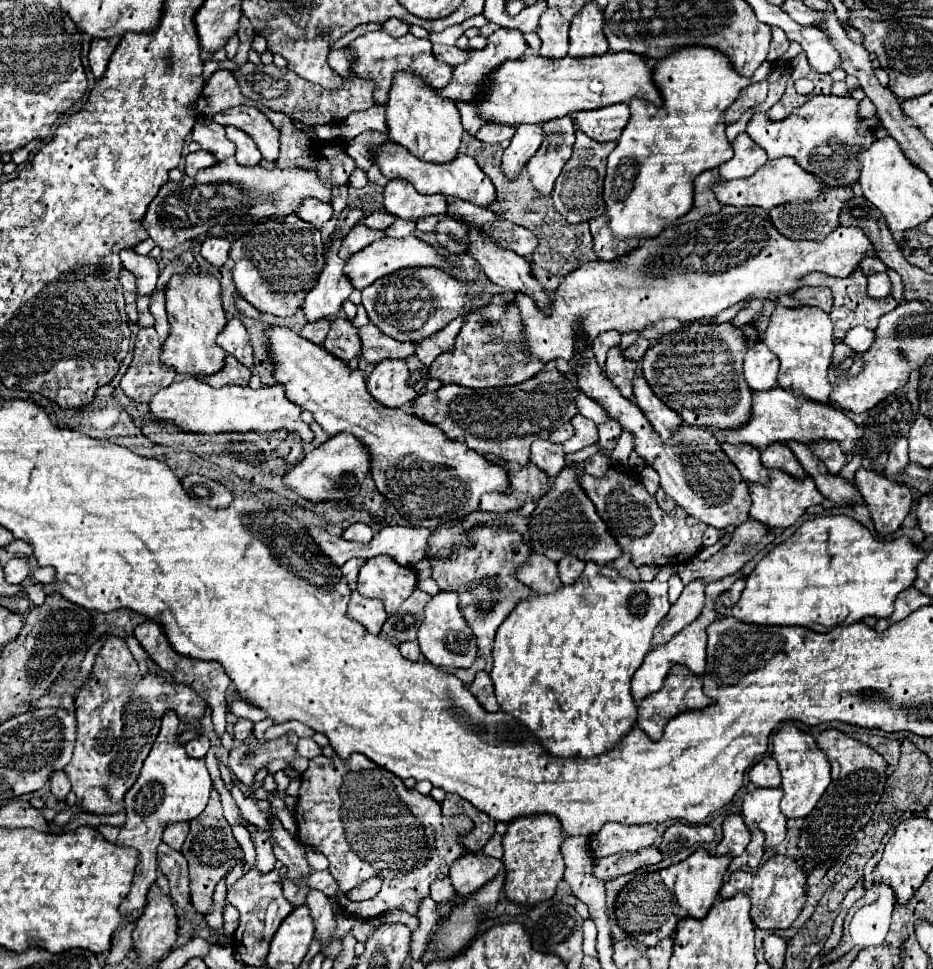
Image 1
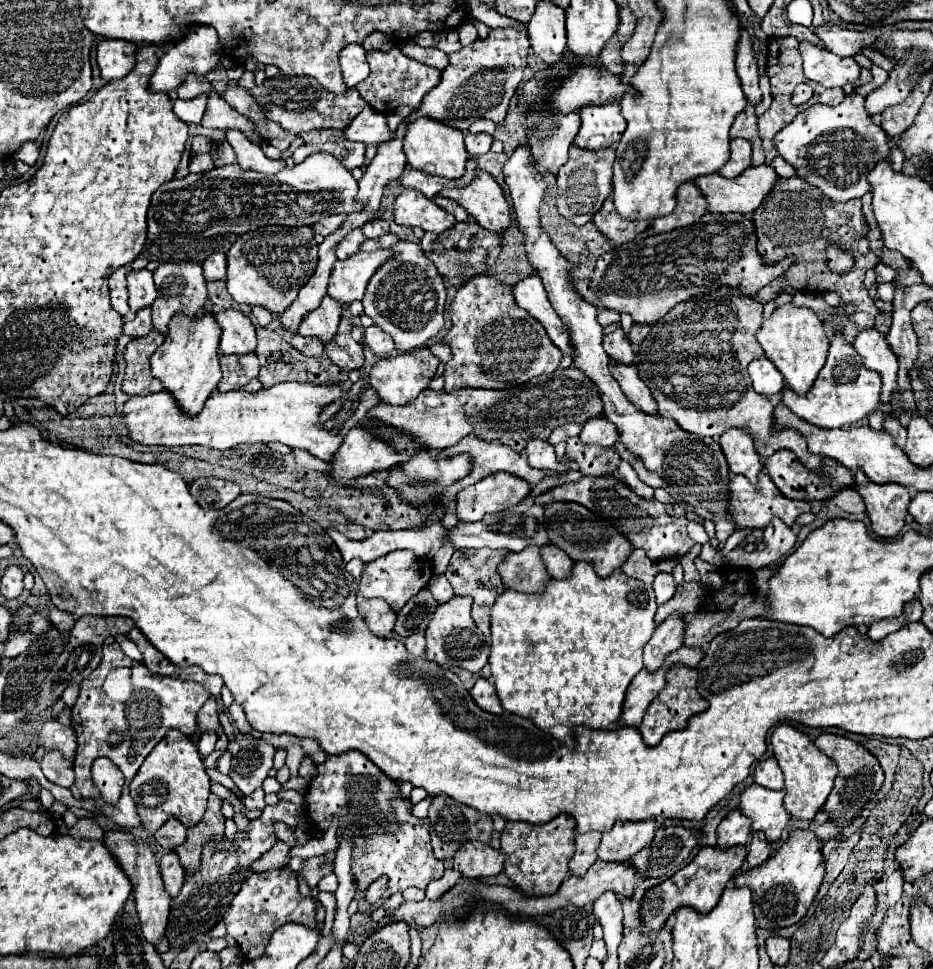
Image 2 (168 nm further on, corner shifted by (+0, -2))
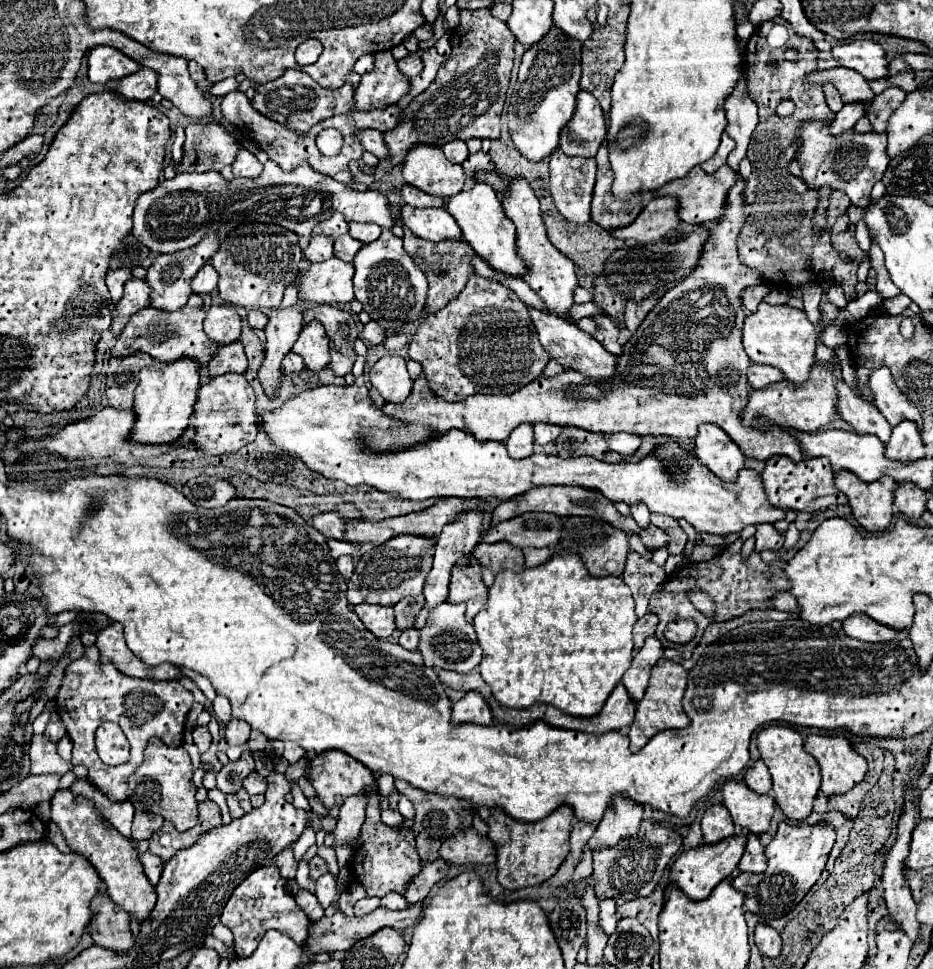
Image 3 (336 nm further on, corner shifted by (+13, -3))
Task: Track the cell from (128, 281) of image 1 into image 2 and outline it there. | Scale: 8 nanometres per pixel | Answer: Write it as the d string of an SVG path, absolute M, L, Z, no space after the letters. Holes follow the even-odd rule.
M122 266L118 270L114 270L110 274L110 296L112 296L112 306L122 314L128 316L130 314L130 306L128 306L128 292L126 292L126 274L128 274L130 266Z

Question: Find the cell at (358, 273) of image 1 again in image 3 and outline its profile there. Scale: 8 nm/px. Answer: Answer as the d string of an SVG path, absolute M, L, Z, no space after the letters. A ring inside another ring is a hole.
M337 257L323 263L311 263L293 283L299 287L299 299L309 303L349 303L353 301L353 265Z

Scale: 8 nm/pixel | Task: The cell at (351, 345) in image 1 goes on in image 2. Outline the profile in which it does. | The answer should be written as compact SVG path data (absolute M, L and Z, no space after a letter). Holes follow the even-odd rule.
M342 318L336 336L330 342L326 342L324 348L324 356L328 356L336 366L340 366L346 372L356 370L364 364L364 348L350 336L350 330L350 320Z

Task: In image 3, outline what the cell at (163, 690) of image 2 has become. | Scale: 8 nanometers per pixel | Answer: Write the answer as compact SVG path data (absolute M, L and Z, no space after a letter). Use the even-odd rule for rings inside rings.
M95 645L87 647L81 659L75 659L65 669L65 677L55 697L57 711L67 727L67 733L73 741L73 763L85 765L89 769L89 781L105 793L111 801L127 799L127 779L143 763L143 751L151 737L163 739L171 747L183 745L183 729L187 713L193 705L193 695L179 681L153 681L153 679L133 679L121 675L111 663L99 663L99 651ZM135 701L135 707L133 707ZM103 707L103 709L101 709ZM113 721L119 723L123 733L131 743L131 761L123 767L107 767L95 751L95 731L101 723Z

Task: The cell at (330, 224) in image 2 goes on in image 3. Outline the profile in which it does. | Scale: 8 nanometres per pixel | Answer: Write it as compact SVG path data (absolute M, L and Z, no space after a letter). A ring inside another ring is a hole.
M333 215L327 221L317 223L317 227L313 227L313 235L329 235L329 237L337 237L339 233L347 233L349 231L349 223L343 219L343 215Z

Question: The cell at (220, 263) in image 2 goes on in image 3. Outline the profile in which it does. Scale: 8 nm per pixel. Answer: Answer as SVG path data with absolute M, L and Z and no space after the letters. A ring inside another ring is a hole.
M207 263L207 265L199 271L199 275L193 277L191 289L193 289L195 293L199 293L199 295L209 295L211 291L217 289L217 283L219 283L217 271Z

